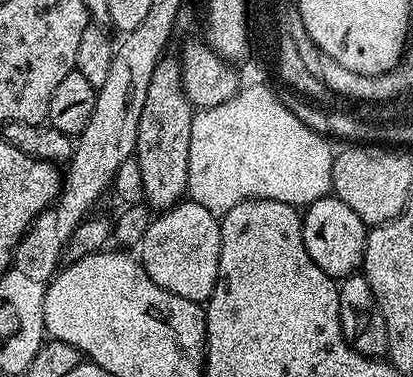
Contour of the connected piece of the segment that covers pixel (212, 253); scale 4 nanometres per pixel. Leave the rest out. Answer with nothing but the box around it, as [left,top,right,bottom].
[140,201,222,304]

